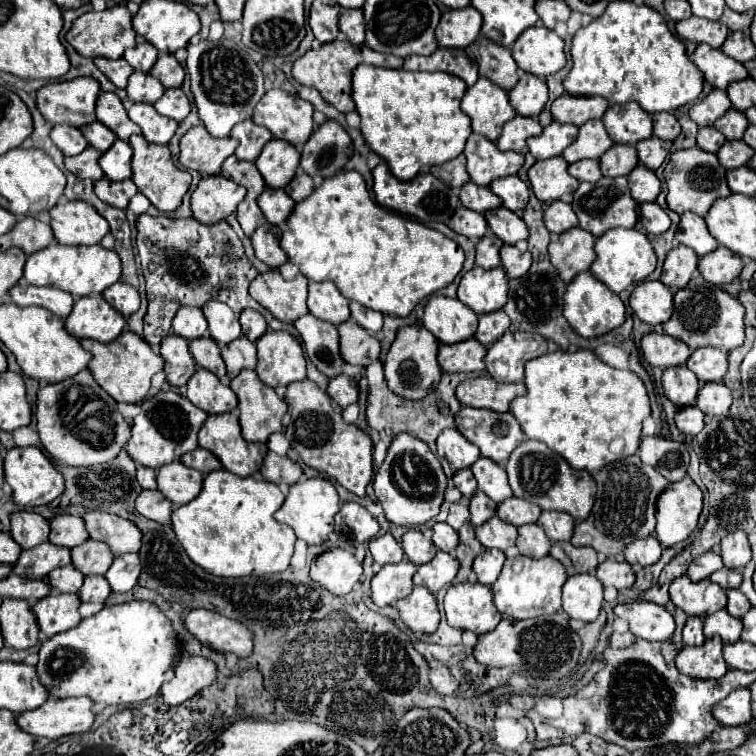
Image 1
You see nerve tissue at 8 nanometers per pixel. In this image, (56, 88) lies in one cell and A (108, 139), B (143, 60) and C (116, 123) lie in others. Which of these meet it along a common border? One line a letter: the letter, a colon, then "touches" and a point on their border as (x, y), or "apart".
A: touches (87, 123)
B: apart
C: touches (95, 106)

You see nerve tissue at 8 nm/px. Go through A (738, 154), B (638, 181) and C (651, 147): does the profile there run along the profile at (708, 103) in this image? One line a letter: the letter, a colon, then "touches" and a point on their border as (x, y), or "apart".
A: apart
B: apart
C: apart

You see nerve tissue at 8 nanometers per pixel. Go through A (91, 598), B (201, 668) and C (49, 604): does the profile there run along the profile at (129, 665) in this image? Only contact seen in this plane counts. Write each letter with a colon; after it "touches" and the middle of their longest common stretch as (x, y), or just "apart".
A: touches (94, 613)
B: touches (176, 661)
C: touches (66, 629)

